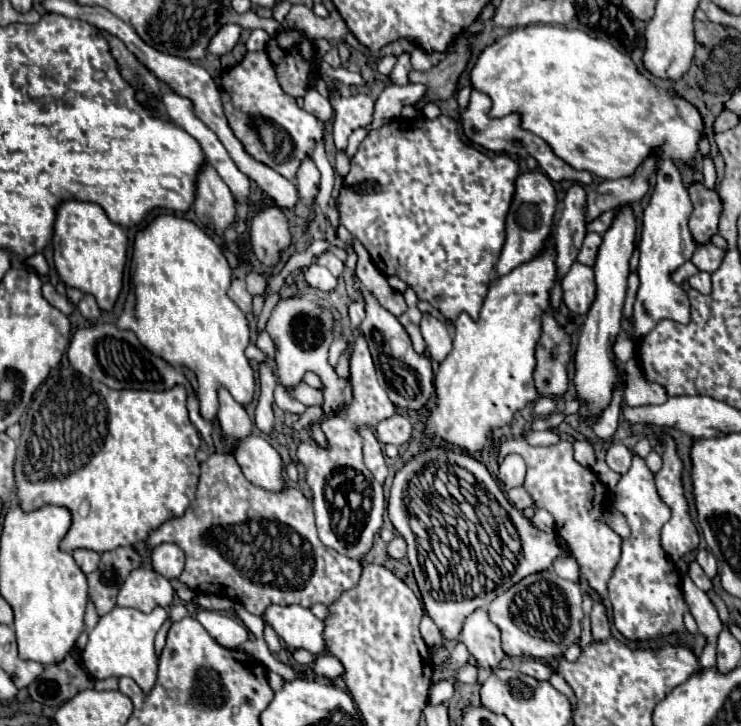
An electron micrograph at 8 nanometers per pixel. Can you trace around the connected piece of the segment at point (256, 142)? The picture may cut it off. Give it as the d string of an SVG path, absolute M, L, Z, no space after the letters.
M265 50L247 52L239 64L221 72L219 80L223 110L229 128L243 144L245 152L273 168L287 180L293 180L301 160L307 158L315 142L323 138L323 122L301 110L295 98L281 90Z

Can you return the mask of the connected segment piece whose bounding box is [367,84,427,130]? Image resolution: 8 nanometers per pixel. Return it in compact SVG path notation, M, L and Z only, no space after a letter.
M407 84L407 86L387 86L381 96L375 102L375 114L373 114L373 122L367 126L367 130L379 128L385 122L393 120L395 116L399 116L401 108L411 104L419 104L423 100L427 92L425 84Z

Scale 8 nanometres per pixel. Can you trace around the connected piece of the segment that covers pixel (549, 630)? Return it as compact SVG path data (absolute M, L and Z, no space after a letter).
M553 570L537 572L513 584L507 592L497 596L489 606L489 618L499 626L503 650L511 658L531 656L539 660L559 658L565 648L581 636L581 586L555 576Z

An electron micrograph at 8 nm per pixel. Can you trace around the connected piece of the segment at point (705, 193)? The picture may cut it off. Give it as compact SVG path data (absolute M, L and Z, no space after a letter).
M695 182L689 188L693 214L689 218L689 228L697 244L709 242L713 234L717 234L717 222L721 214L721 200L715 190L707 190L703 184Z

